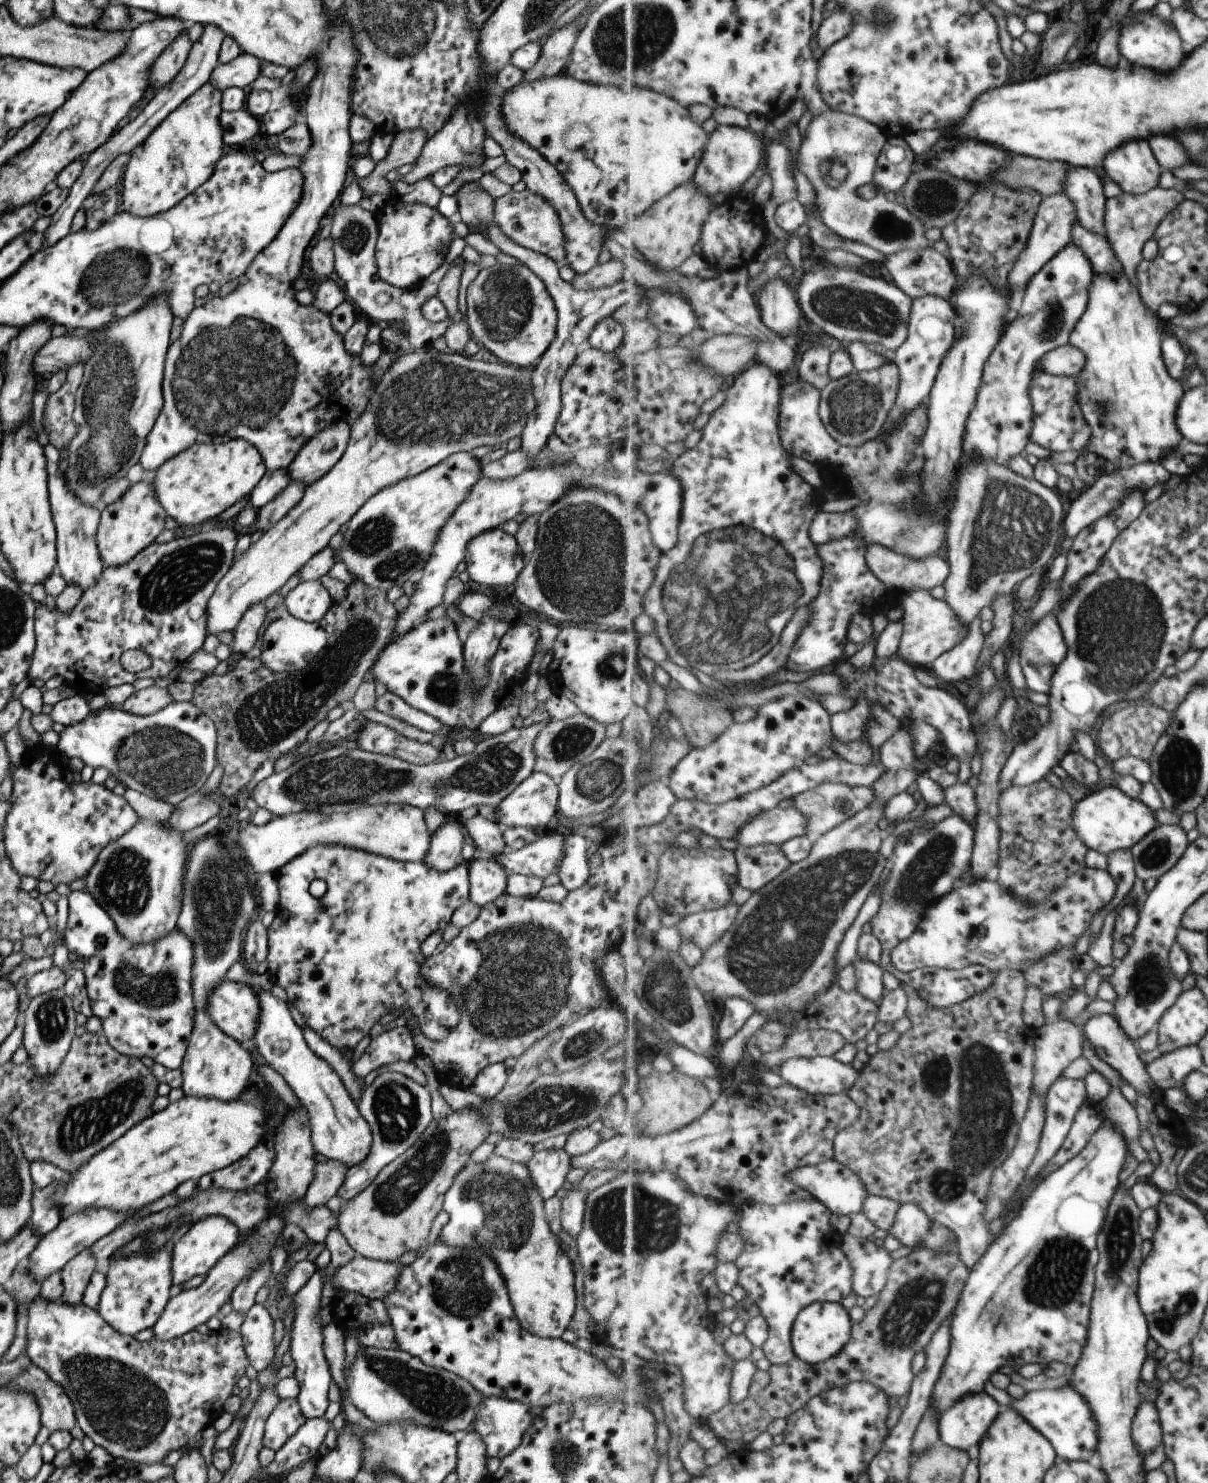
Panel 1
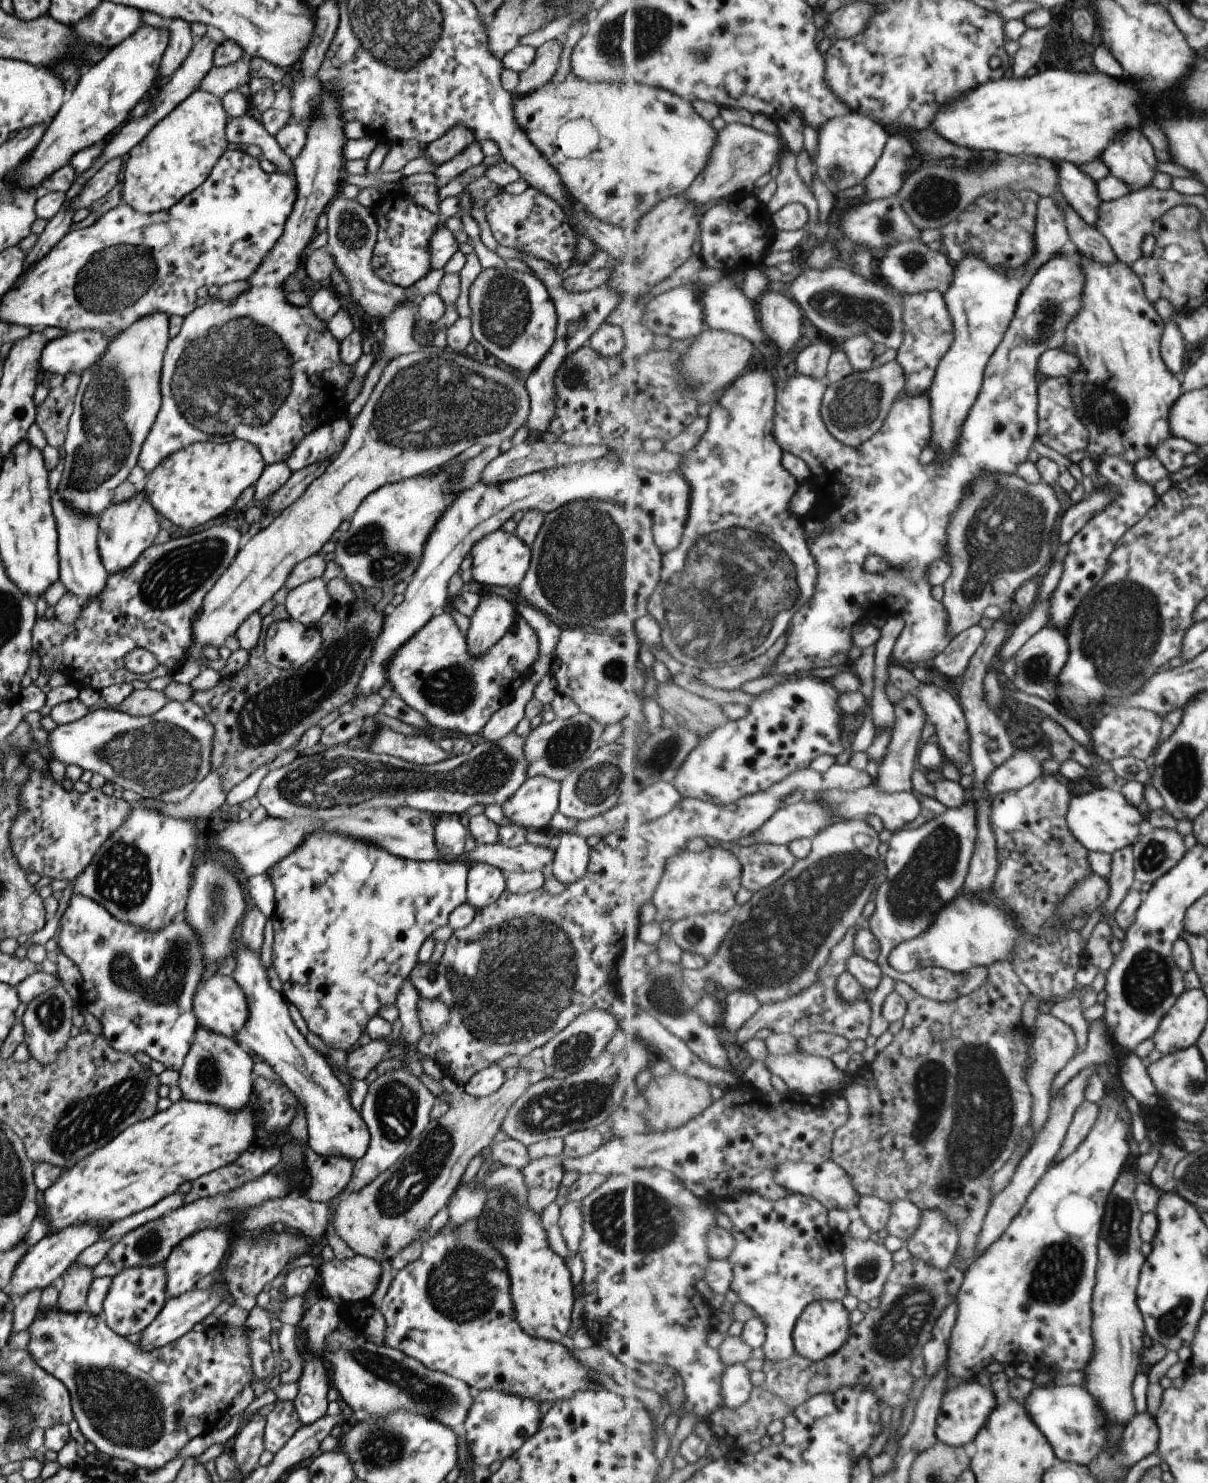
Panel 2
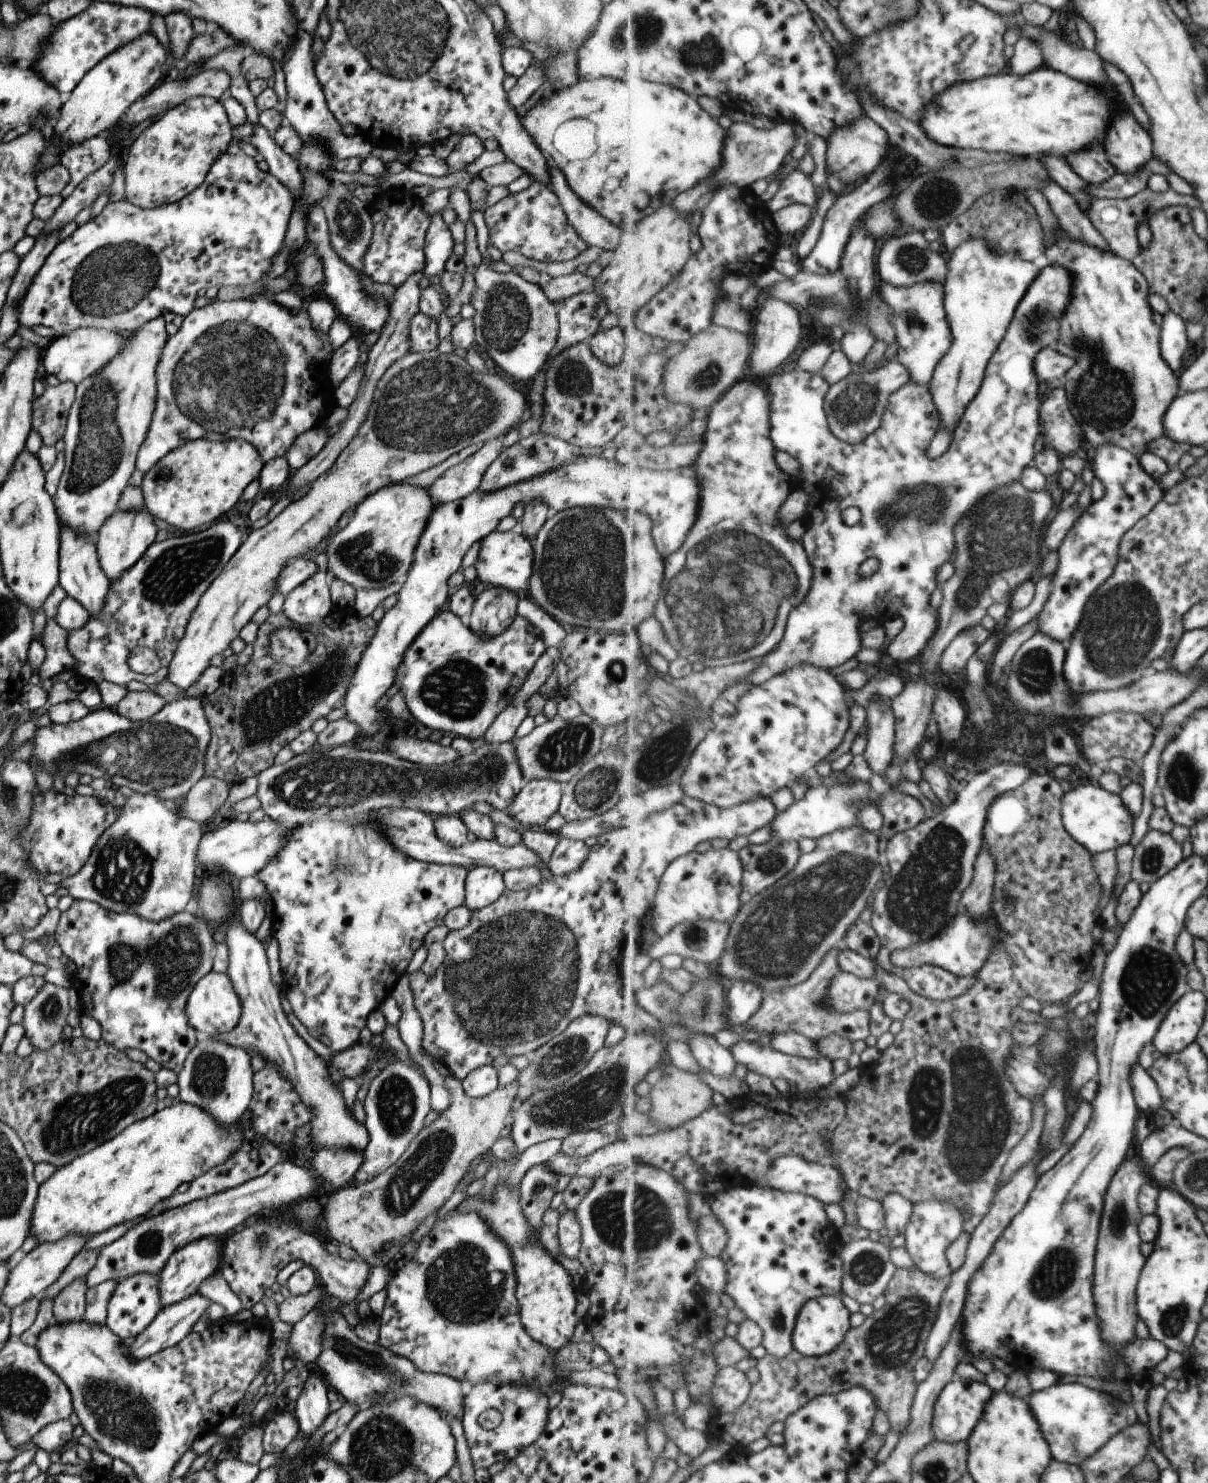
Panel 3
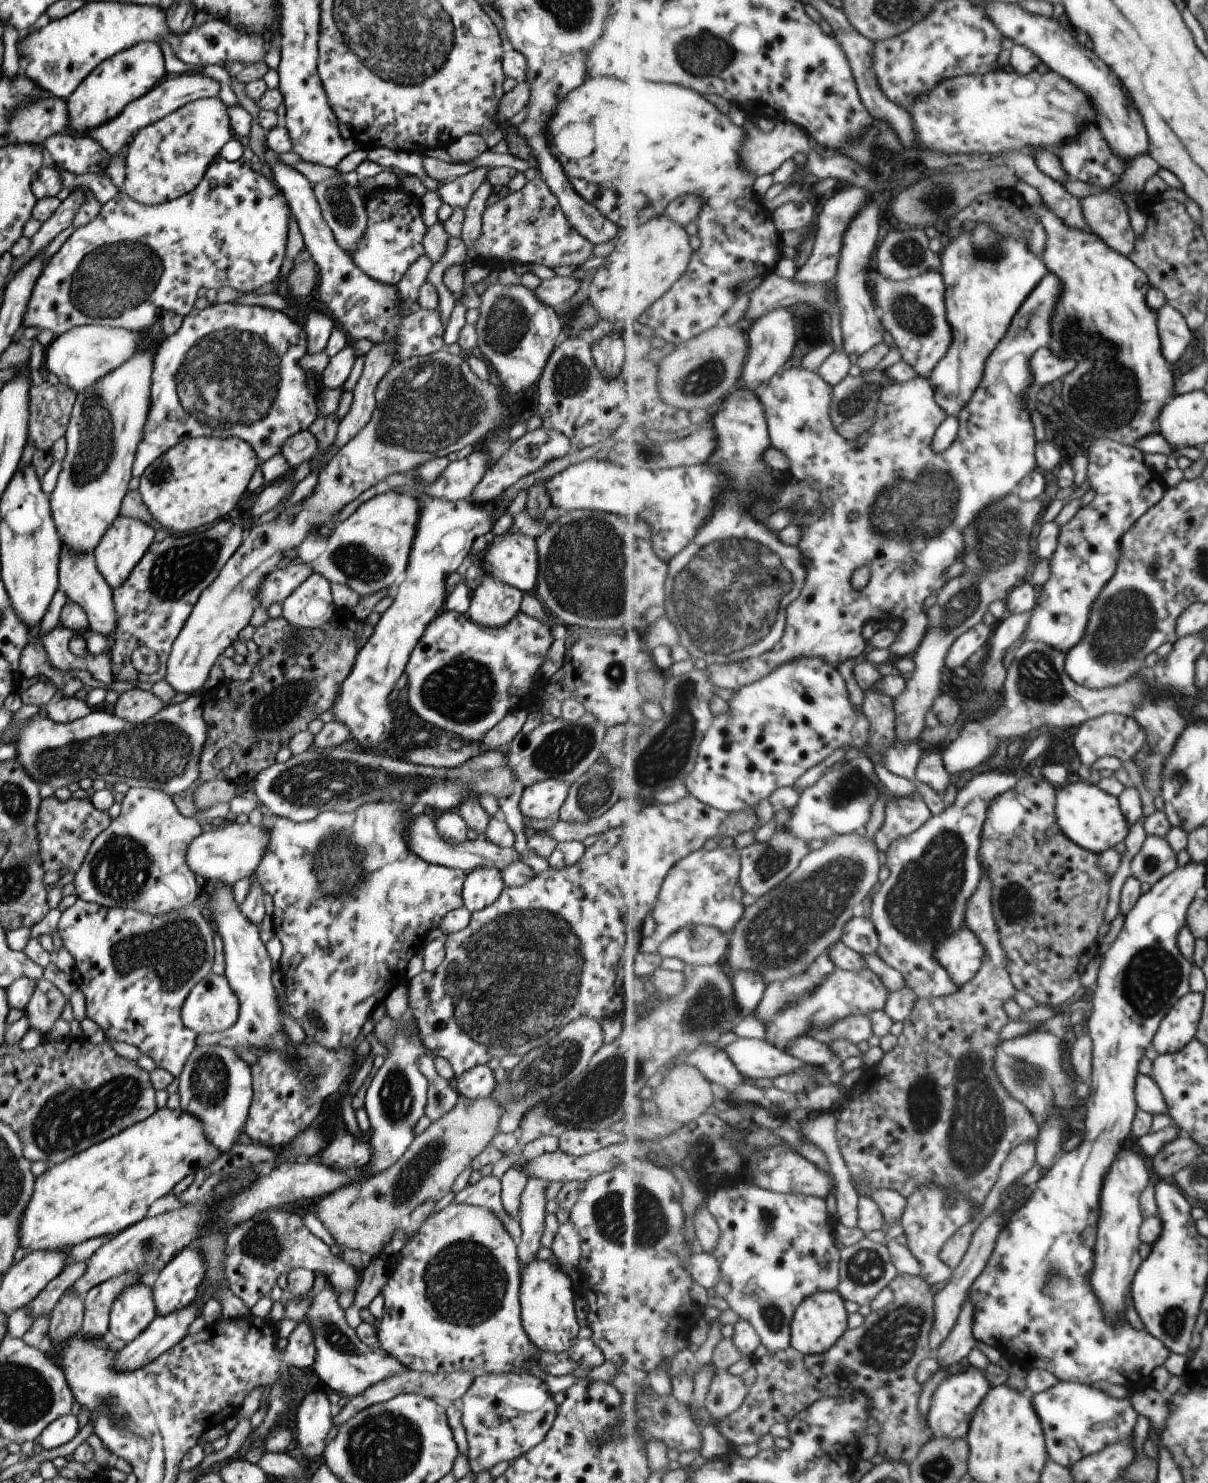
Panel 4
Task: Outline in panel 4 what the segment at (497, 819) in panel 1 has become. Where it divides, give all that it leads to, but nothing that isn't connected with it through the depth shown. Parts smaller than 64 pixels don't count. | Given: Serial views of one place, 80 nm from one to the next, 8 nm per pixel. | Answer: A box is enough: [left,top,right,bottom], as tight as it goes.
[519,780,569,820]

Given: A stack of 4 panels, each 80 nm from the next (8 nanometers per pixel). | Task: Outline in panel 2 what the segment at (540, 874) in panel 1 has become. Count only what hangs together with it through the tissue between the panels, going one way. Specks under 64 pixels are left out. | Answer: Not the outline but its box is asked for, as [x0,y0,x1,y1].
[454,842,554,873]

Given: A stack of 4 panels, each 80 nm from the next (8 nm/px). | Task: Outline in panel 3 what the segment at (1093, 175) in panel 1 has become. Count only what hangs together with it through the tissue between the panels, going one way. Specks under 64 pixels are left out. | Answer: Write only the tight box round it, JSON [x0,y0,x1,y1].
[1041,155,1092,213]

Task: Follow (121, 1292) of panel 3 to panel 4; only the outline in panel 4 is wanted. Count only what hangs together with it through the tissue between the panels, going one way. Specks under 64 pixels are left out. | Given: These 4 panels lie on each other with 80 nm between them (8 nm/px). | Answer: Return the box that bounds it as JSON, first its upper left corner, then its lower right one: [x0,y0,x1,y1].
[108,1282,156,1341]

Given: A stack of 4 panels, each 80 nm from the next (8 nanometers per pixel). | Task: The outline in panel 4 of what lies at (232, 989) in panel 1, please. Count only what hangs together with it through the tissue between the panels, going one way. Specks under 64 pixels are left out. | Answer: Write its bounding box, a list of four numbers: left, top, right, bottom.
[179,973,239,1035]

